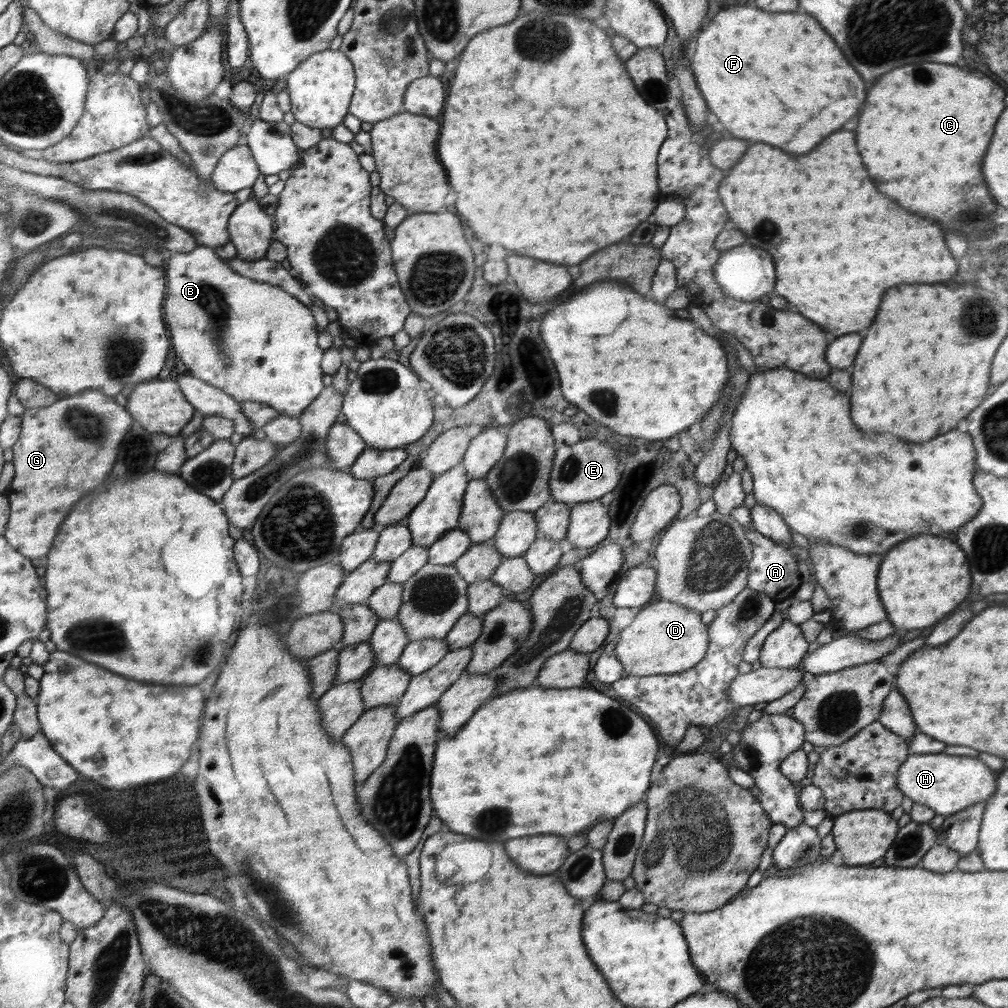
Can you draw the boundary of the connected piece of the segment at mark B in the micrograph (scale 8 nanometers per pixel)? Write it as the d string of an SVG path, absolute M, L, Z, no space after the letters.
M198 245L194 250L185 253L171 252L170 258L166 262L166 276L170 276L170 300L166 300L166 320L170 320L170 332L174 332L174 353L186 365L188 372L204 380L207 384L213 385L215 388L221 389L229 394L237 401L254 401L262 402L275 408L280 415L288 415L291 417L299 417L304 414L305 408L308 408L321 395L322 388L322 372L320 362L322 362L322 348L318 348L320 342L316 342L316 338L320 338L318 330L316 330L316 322L312 312L308 310L304 303L300 304L297 297L292 296L286 291L282 292L277 285L268 284L262 281L252 280L250 277L242 276L241 273L234 271L234 268L223 261L216 253L216 248Z

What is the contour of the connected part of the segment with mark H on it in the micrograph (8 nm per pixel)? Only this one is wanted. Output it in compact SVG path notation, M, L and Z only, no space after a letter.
M928 753L909 755L897 770L897 787L914 803L930 808L935 815L948 817L978 802L986 804L992 800L997 782L994 772L978 758Z

